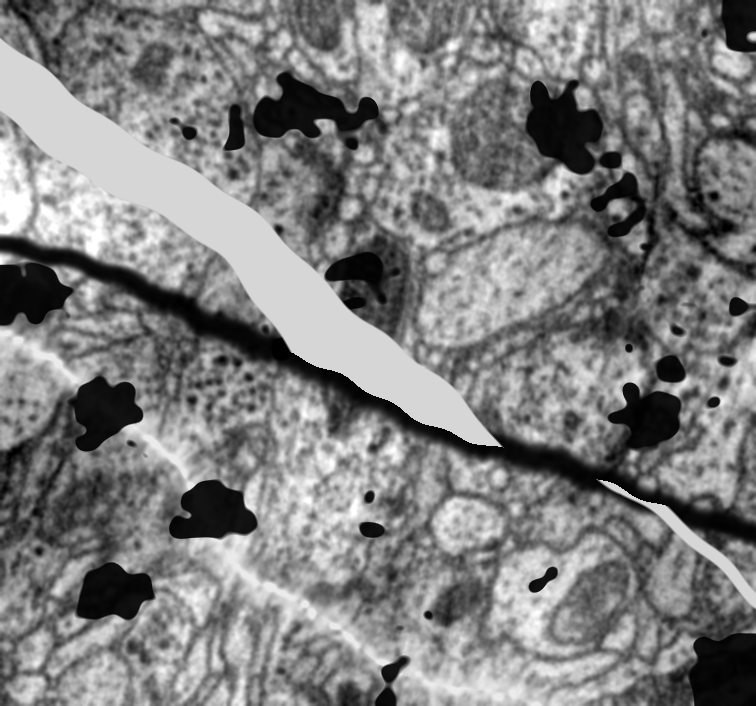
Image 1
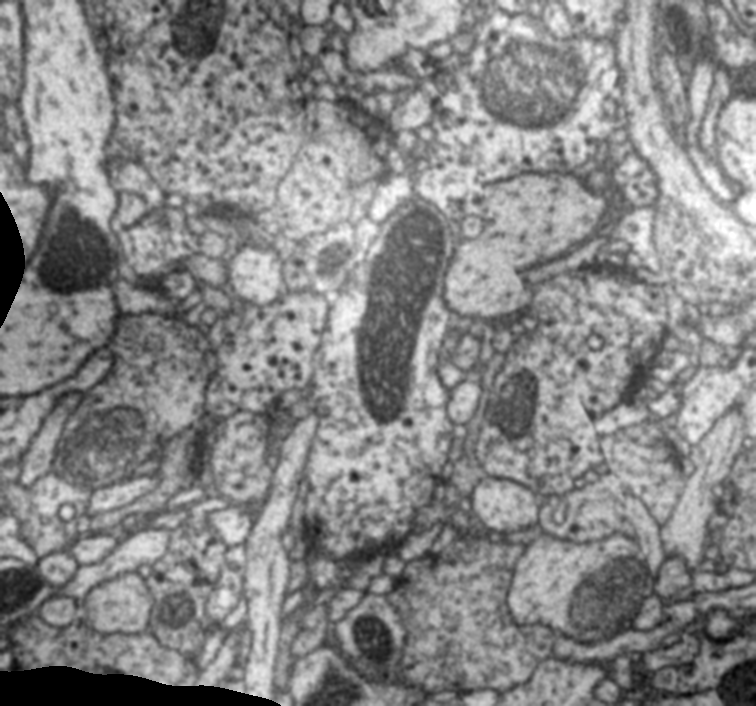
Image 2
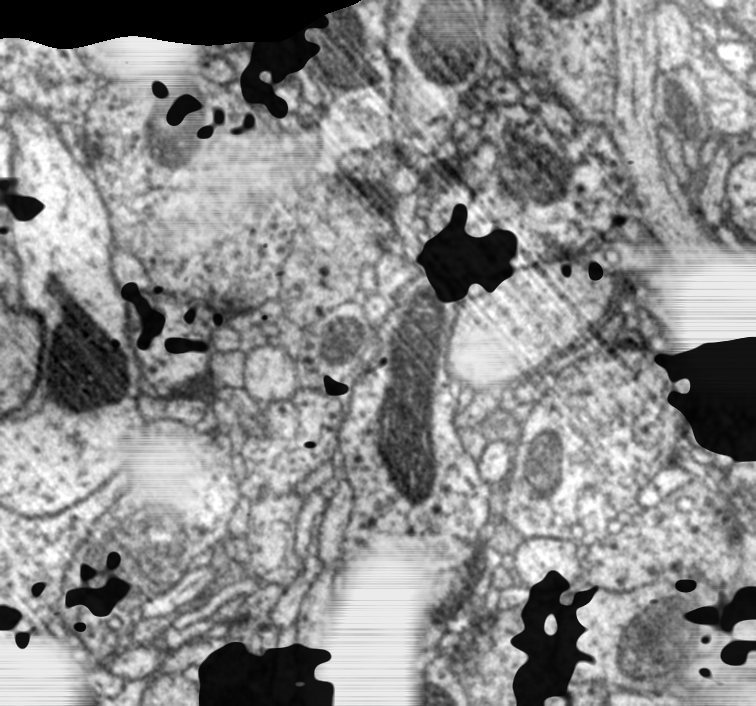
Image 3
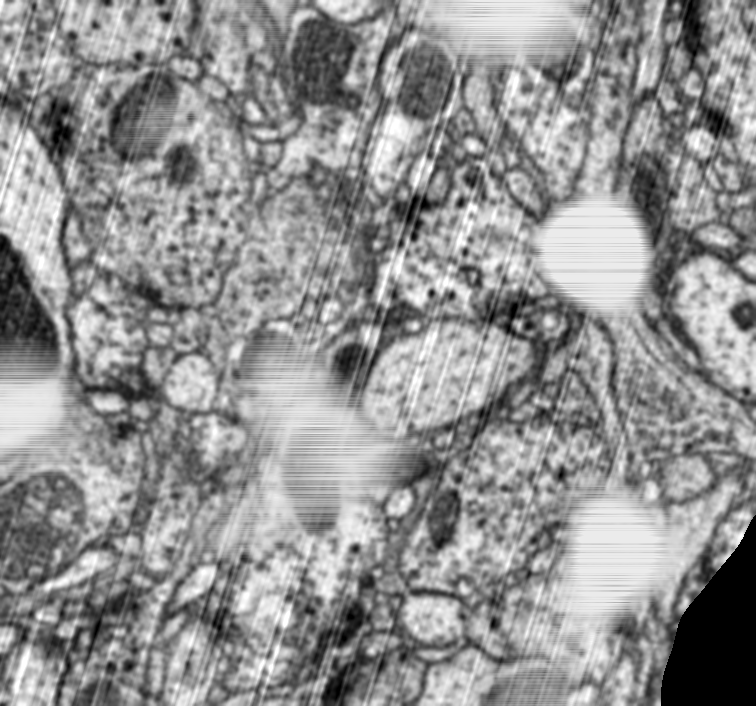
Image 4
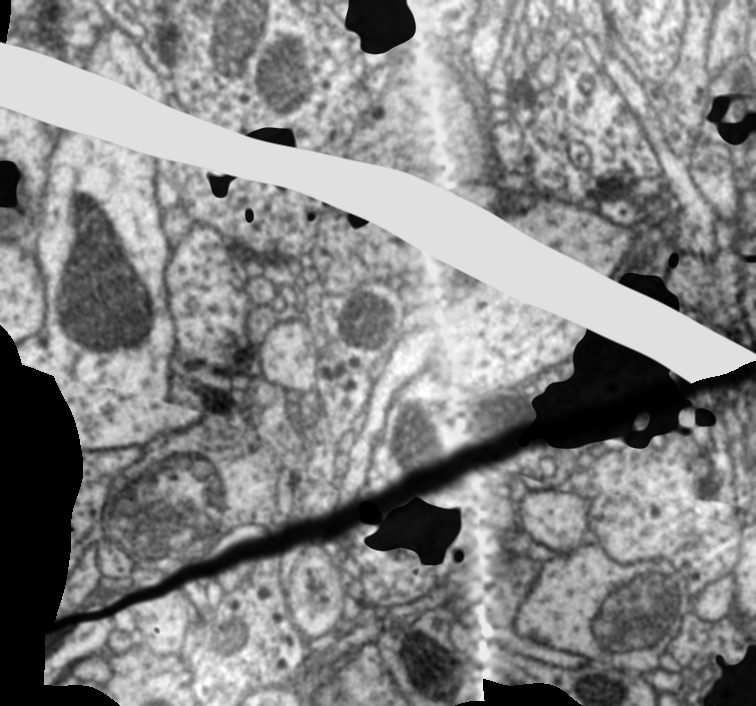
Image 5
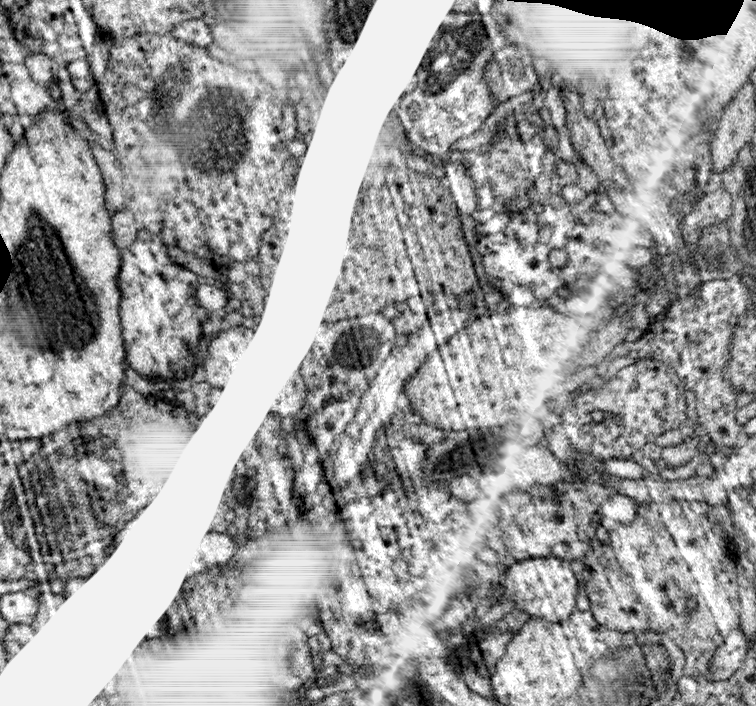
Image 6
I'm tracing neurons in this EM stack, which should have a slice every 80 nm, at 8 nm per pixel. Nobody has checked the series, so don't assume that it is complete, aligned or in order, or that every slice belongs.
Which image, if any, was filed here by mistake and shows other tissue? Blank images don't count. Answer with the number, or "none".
none

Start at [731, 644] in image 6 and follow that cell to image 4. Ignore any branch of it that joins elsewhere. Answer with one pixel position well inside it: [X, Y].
[579, 704]

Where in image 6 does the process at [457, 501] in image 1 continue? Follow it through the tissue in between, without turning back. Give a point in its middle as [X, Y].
[543, 589]

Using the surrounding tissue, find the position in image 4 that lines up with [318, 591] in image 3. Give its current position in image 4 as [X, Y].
[199, 599]

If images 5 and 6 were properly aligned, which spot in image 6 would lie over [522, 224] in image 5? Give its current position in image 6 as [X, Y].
[490, 324]

